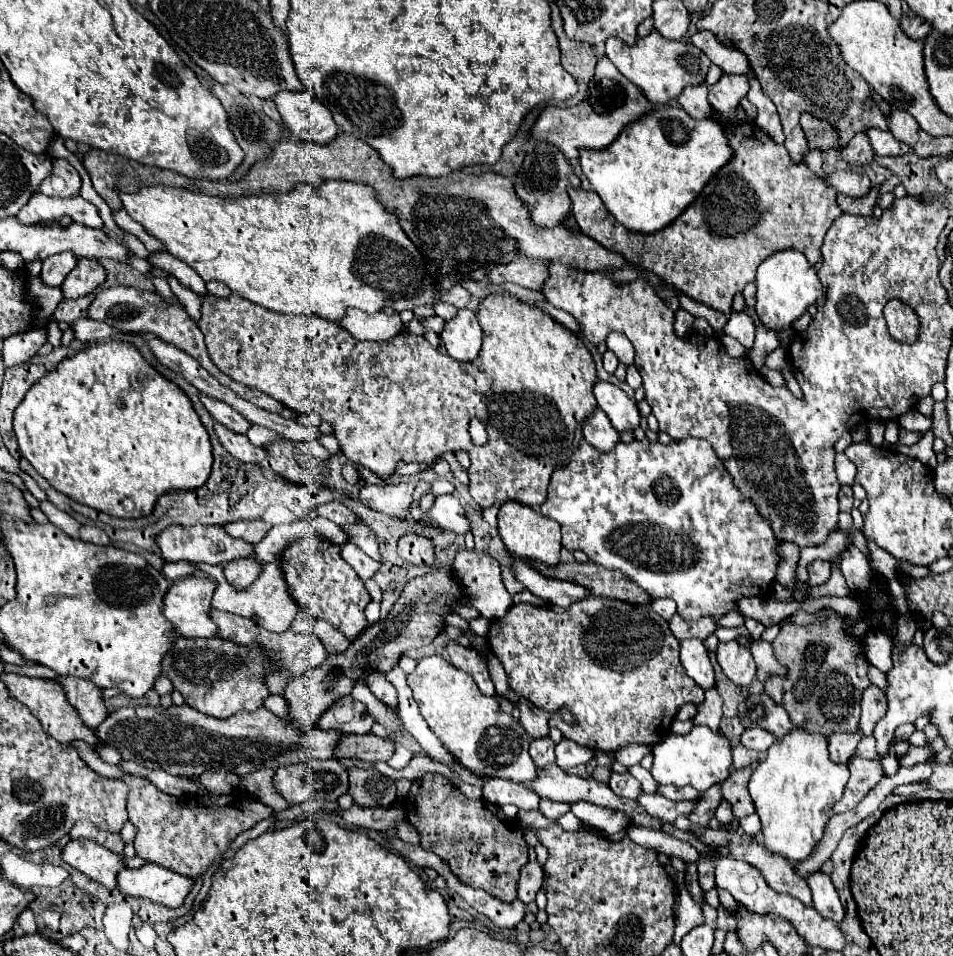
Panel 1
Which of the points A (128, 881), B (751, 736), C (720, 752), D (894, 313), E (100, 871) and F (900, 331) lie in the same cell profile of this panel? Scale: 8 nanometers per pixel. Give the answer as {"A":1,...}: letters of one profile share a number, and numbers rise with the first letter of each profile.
{"A":1,"B":2,"C":3,"D":4,"E":5,"F":4}

